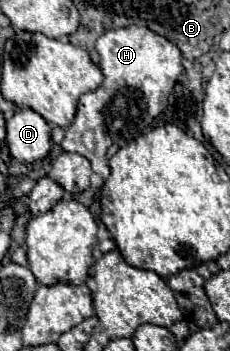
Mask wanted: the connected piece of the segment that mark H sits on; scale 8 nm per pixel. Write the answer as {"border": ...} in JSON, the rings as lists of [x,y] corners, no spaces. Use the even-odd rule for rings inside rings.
{"border":[[[142,26],[108,30],[96,40],[96,50],[100,54],[100,70],[104,74],[104,82],[98,90],[88,92],[80,98],[74,122],[66,128],[66,136],[60,146],[66,152],[78,152],[86,156],[92,170],[108,178],[108,148],[112,144],[122,146],[138,138],[166,108],[168,94],[172,92],[182,72],[182,54],[172,42]]]}

